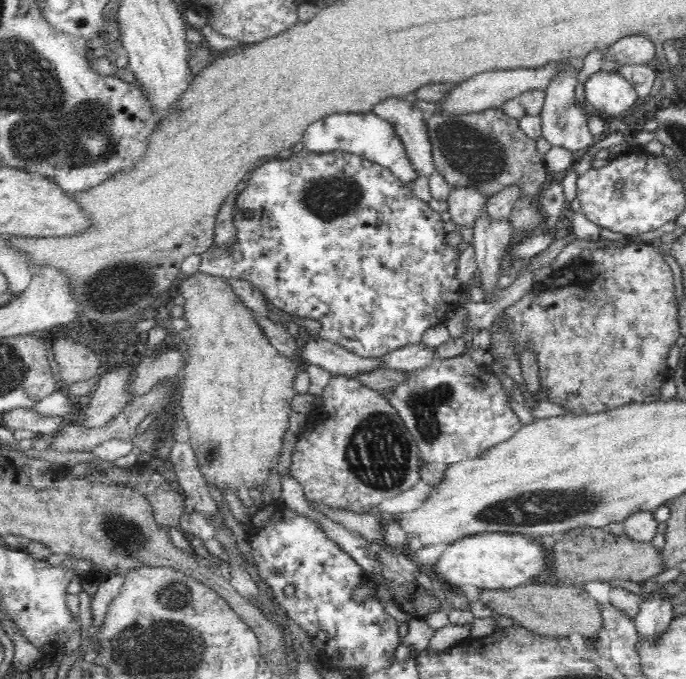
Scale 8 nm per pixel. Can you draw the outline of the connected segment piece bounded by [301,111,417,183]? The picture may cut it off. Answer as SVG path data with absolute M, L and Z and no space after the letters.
M371 112L366 113L338 113L313 123L301 140L304 151L309 152L348 152L375 162L379 166L388 168L394 176L403 183L416 180L417 173L408 153L405 152L403 141L396 135L395 129L386 120Z

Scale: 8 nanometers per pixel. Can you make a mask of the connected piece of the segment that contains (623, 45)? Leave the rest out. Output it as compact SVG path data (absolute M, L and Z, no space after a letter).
M632 34L617 40L606 51L605 60L614 65L616 71L616 60L619 64L650 65L658 48L649 36L644 34Z

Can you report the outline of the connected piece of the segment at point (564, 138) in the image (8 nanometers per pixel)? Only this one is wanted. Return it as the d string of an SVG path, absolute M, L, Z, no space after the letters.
M574 69L564 71L553 78L545 92L542 115L542 134L546 144L566 150L578 151L594 145L594 137L588 128L587 117L574 106L574 95L578 78Z

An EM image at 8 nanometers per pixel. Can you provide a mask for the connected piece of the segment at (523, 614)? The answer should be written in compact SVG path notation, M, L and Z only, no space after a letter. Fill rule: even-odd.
M548 582L520 585L508 590L480 591L480 600L488 605L492 612L510 617L515 624L543 637L569 638L578 633L591 641L598 638L604 627L604 609L591 598L583 588L572 585L557 586Z

